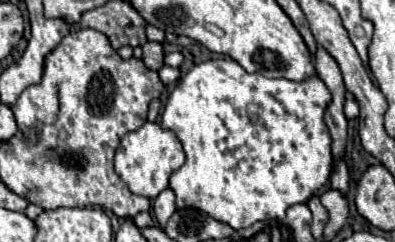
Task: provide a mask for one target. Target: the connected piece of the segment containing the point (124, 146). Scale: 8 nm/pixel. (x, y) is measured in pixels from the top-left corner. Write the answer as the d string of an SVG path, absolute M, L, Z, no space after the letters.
M145 123L137 131L127 133L121 139L119 151L115 153L115 171L129 185L135 195L143 195L155 199L167 185L173 171L177 171L185 163L185 151L181 141L173 135L173 131L163 129L157 123Z

